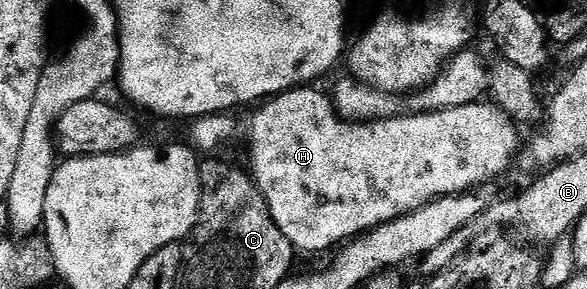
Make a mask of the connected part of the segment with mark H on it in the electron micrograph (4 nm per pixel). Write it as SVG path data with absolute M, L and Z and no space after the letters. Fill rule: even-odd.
M315 86L292 88L289 92L281 92L277 96L270 97L260 107L264 108L251 120L251 165L249 165L249 171L269 206L273 222L277 222L281 234L285 234L285 238L289 238L289 242L300 253L323 252L326 248L331 247L334 249L354 237L363 235L364 232L370 232L377 226L417 211L430 200L436 200L442 196L458 196L464 192L478 189L478 184L483 184L486 180L493 179L498 172L505 171L514 162L515 155L519 152L520 129L515 121L510 120L494 102L476 102L456 108L446 108L440 112L419 110L411 114L415 116L400 114L388 116L385 120L348 122L336 112L332 97L328 93L326 96L325 93L318 92L317 89L318 87Z

